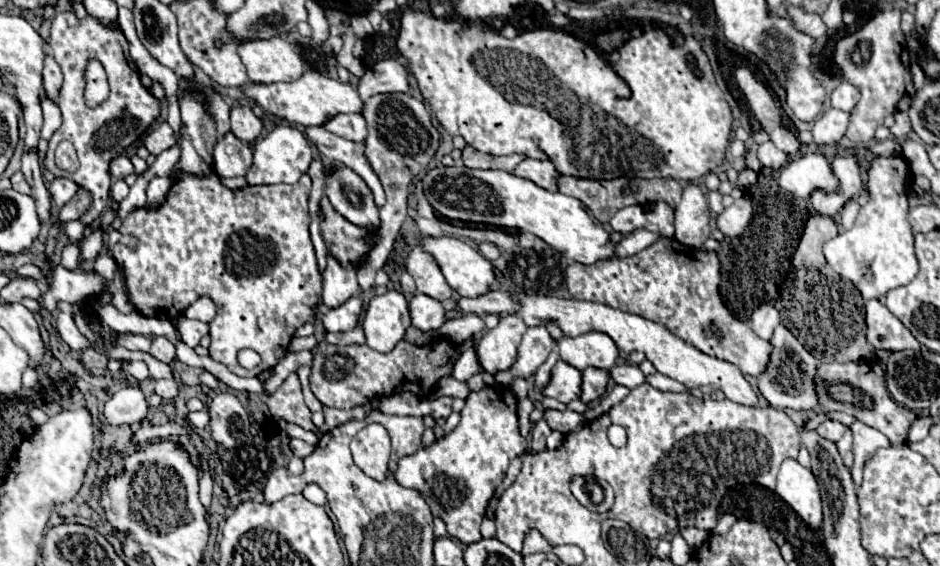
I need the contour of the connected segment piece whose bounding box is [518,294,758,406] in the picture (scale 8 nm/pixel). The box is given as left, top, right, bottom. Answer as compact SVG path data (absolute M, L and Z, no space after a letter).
M518 294L518 300L522 304L522 308L518 310L518 316L526 322L526 326L542 326L550 320L550 322L558 324L560 330L566 336L580 336L580 334L588 334L588 332L604 332L616 342L620 352L624 352L626 356L634 350L644 352L646 358L654 364L654 368L660 374L666 374L666 376L682 382L688 390L700 388L706 394L710 394L714 390L722 390L726 394L726 398L732 400L732 402L738 402L738 404L744 404L744 406L758 404L756 392L752 390L752 386L748 384L744 374L734 364L700 352L698 348L690 346L686 340L678 338L676 334L666 330L666 326L662 326L658 322L652 322L652 320L646 320L642 316L628 314L628 312L622 312L622 310L614 310L610 306L604 306L604 304L580 302L580 300L574 300L574 298L566 300L566 298L552 298L552 296Z

